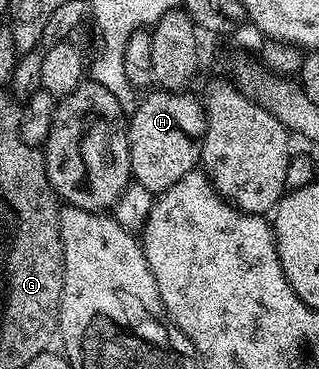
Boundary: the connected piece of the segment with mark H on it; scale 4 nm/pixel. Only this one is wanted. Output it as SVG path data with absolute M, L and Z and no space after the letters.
M162 89L152 90L151 93L130 116L127 140L134 182L145 185L145 189L153 193L162 193L200 166L203 138L207 132L207 113L200 100L198 103L193 96L187 95L191 93Z

